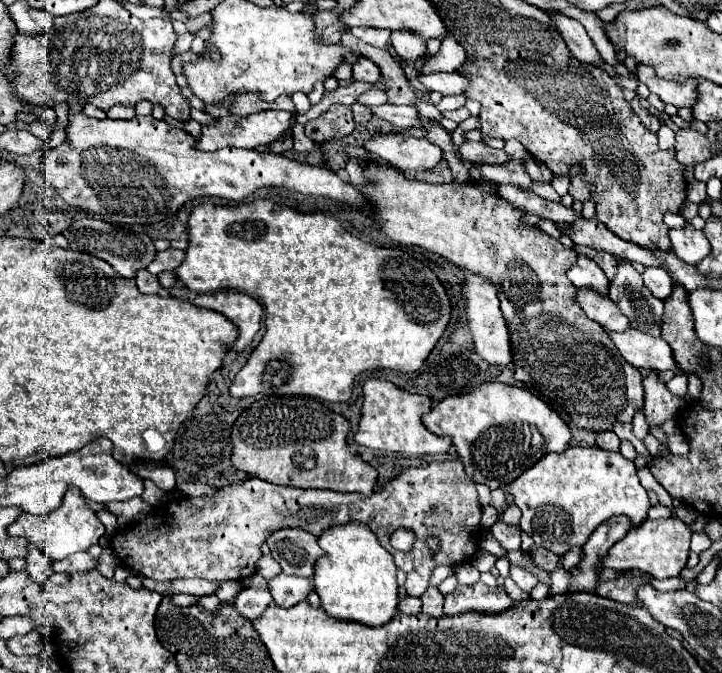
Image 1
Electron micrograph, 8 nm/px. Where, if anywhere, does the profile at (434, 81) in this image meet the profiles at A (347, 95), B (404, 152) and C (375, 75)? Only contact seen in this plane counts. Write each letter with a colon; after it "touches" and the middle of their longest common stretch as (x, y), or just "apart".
A: apart
B: apart
C: apart

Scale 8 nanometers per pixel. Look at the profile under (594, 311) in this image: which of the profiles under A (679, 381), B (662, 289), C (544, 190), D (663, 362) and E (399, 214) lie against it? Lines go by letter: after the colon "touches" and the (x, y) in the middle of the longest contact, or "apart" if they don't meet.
A: apart
B: apart
C: apart
D: touches (618, 332)
E: touches (586, 313)

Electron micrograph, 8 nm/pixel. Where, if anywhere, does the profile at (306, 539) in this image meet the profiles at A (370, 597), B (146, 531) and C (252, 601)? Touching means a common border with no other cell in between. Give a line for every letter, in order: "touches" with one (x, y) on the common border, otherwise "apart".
A: touches (317, 558)
B: touches (292, 527)
C: apart

